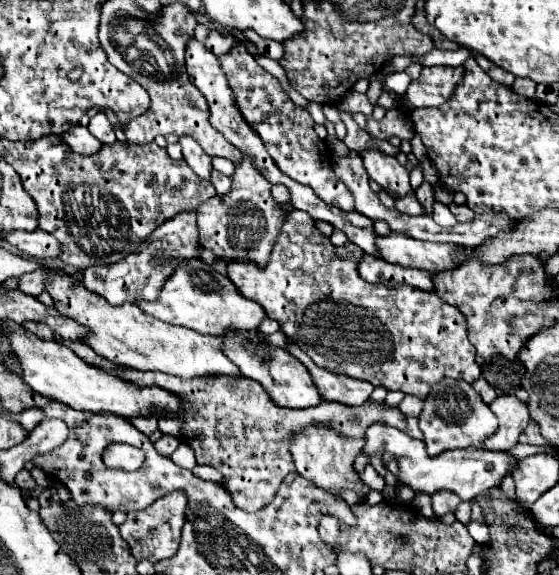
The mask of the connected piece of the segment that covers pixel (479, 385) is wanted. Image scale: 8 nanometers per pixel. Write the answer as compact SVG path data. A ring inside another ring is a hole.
M480 377L480 379L476 379L474 383L472 383L472 387L474 387L474 391L482 397L482 401L484 403L490 403L498 393L496 393L496 389L484 379L484 377Z

